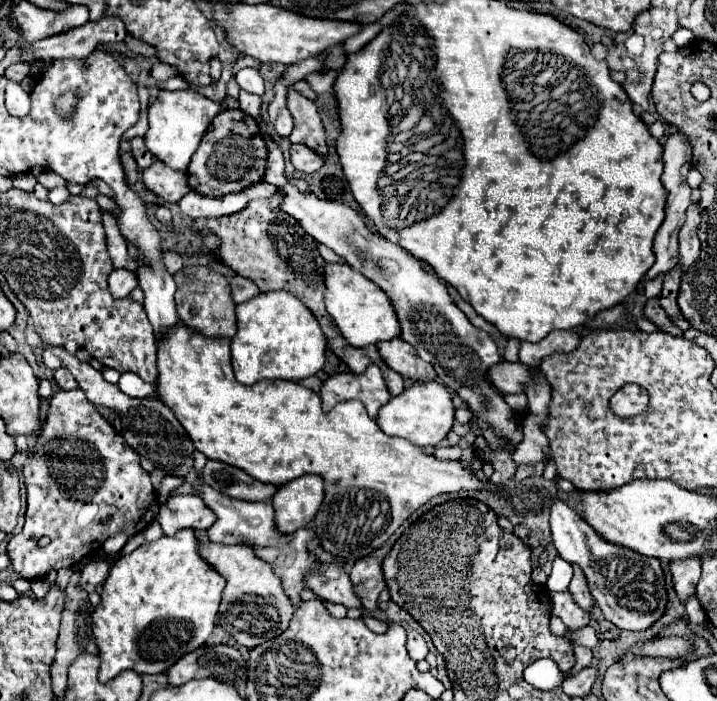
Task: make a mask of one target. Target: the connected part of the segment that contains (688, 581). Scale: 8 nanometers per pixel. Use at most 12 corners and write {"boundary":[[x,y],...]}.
{"boundary":[[700,558],[670,562],[678,598],[694,594]]}

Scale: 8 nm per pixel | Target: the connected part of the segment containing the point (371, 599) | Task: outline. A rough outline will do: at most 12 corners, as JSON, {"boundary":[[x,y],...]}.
{"boundary":[[374,556],[356,562],[350,572],[364,608],[379,612],[386,587]]}

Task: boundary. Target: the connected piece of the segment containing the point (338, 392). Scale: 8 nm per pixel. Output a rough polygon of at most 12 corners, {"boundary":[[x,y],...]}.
{"boundary":[[378,366],[334,374],[318,394],[322,410],[356,398],[370,418],[390,400]]}

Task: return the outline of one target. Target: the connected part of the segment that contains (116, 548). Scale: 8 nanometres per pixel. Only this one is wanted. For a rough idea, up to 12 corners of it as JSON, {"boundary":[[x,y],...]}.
{"boundary":[[122,534],[104,542],[106,554],[118,554],[126,542]]}

